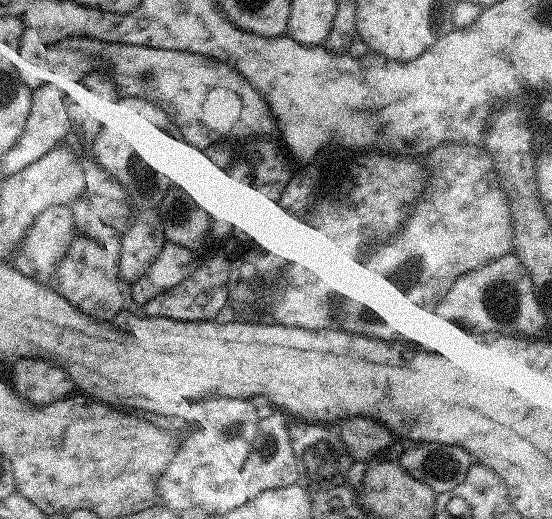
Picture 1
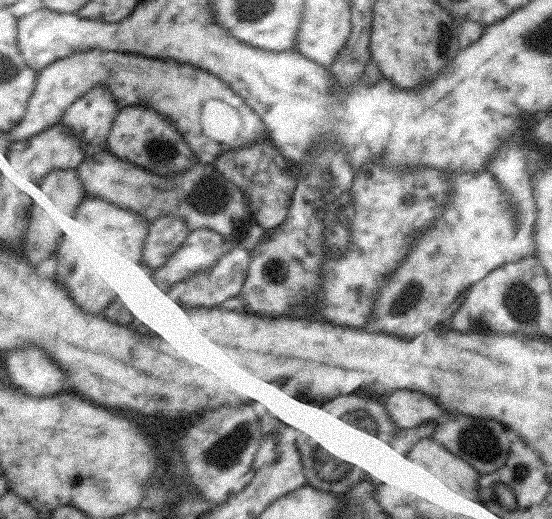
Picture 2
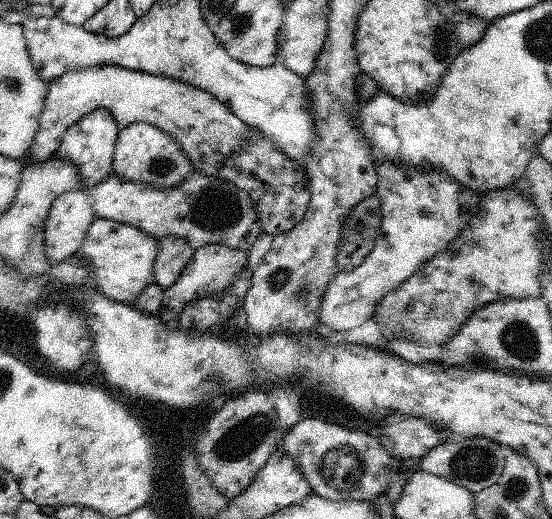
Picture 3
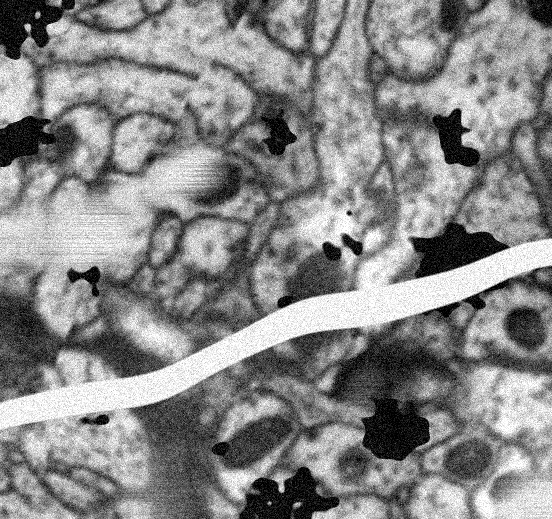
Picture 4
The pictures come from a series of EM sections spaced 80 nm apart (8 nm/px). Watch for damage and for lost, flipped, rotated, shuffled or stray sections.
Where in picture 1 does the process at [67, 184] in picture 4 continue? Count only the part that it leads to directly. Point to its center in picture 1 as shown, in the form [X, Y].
[47, 244]

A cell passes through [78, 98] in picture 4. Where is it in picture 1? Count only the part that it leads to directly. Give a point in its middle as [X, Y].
[178, 81]

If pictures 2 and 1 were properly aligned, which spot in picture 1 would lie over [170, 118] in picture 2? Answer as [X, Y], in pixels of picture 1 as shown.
[176, 107]

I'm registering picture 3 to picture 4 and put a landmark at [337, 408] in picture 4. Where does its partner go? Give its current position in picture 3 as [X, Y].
[319, 404]

